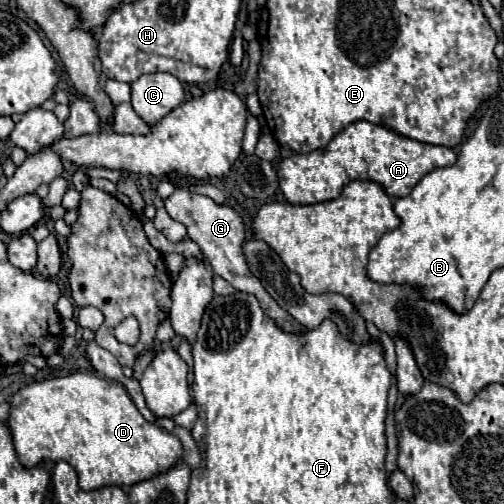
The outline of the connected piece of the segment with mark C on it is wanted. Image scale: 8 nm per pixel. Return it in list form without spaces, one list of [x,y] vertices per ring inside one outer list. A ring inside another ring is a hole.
[[[171,73],[141,75],[137,81],[131,83],[133,109],[151,127],[157,125],[169,111],[179,107],[183,99],[183,83]]]

